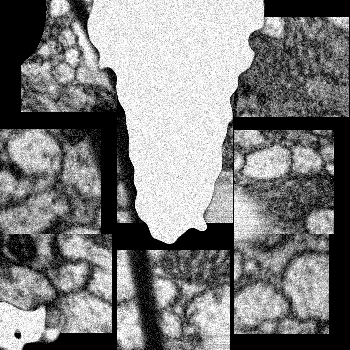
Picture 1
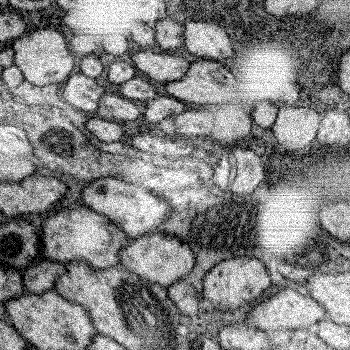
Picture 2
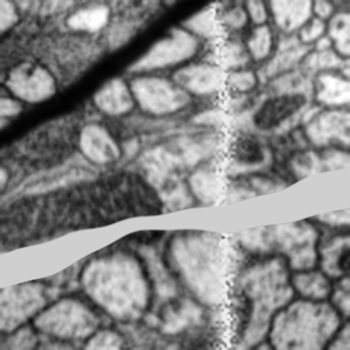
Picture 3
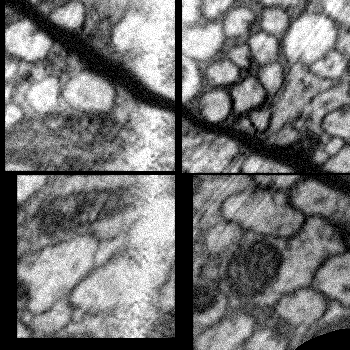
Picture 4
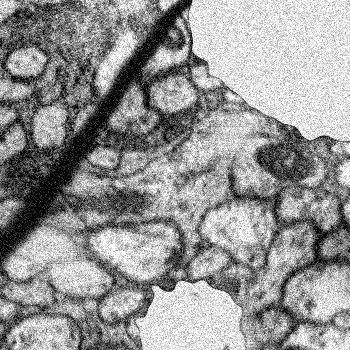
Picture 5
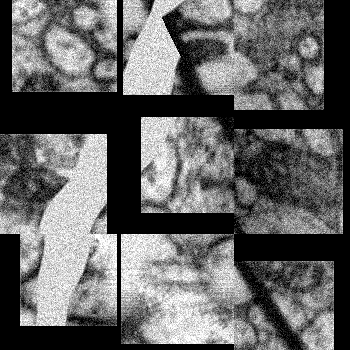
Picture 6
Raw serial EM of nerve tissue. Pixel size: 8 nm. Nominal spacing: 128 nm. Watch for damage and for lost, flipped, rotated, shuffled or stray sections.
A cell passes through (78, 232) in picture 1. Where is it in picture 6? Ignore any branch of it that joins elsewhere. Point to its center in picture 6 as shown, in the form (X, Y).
(22, 227)

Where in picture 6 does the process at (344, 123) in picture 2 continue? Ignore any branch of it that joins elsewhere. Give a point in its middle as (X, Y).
(318, 137)

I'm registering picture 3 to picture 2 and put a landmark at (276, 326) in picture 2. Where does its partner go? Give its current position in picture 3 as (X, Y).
(64, 342)

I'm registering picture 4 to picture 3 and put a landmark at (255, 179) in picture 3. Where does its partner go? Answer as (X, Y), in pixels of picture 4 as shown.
(302, 182)

